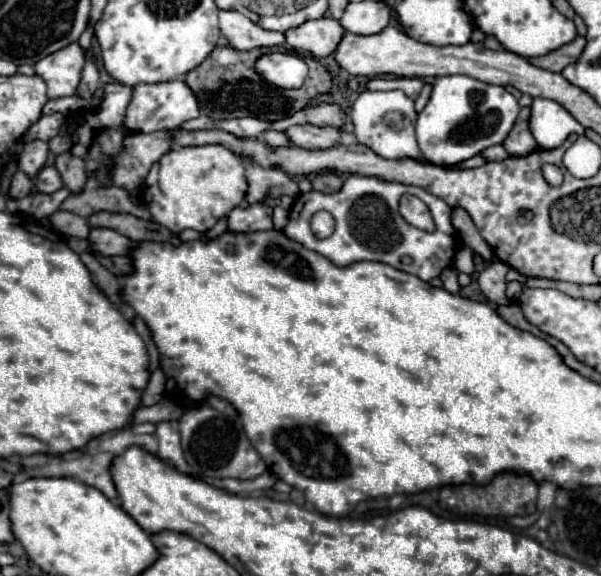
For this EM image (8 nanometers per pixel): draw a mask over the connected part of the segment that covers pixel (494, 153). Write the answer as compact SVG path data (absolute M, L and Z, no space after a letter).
M497 144L497 146L491 146L491 148L487 148L485 152L481 152L483 156L485 156L485 160L491 160L491 162L503 162L503 160L507 160L509 158L509 154L505 152L505 148L501 146L501 144Z

